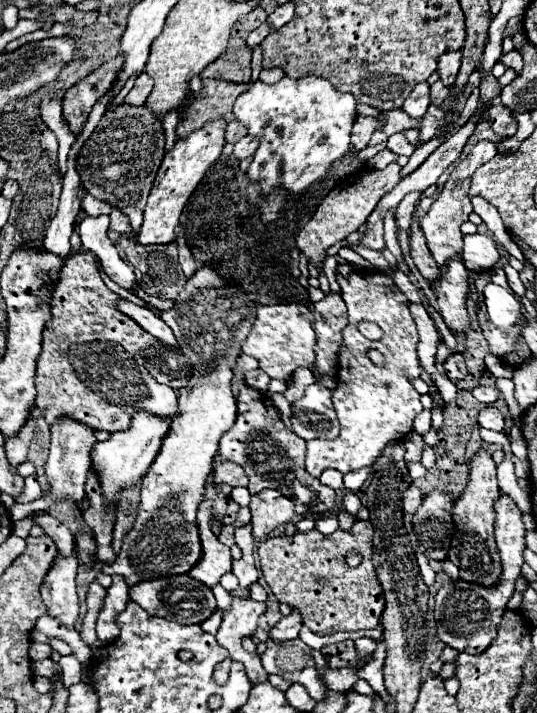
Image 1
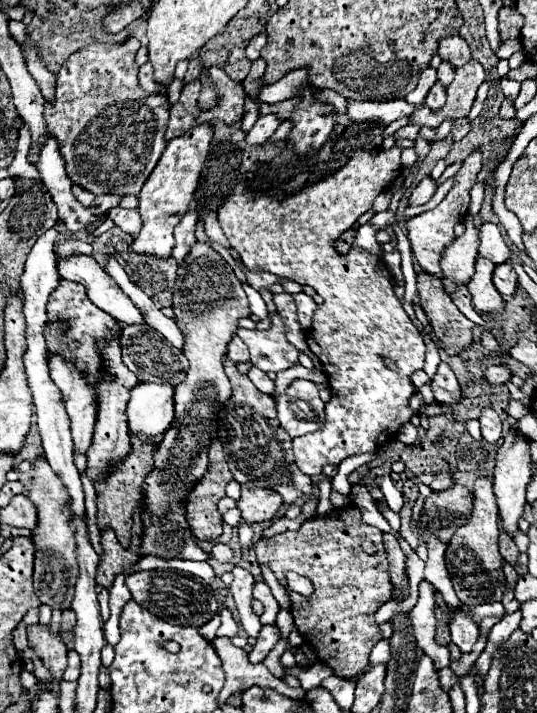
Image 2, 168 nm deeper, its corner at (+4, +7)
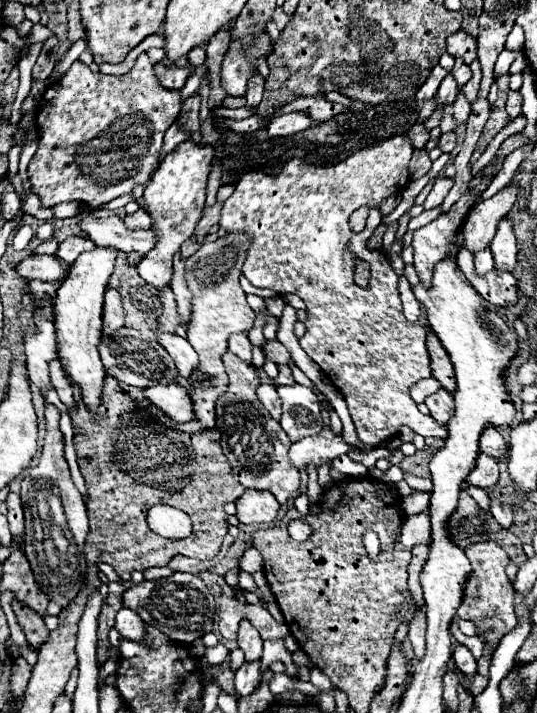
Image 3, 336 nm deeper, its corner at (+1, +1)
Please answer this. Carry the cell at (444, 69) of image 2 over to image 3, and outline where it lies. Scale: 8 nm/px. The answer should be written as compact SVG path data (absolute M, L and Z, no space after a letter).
M455 59L455 67L453 67L453 77L457 77L457 83L459 83L459 87L463 87L469 79L471 79L471 69L469 69L469 65L465 65L461 59Z

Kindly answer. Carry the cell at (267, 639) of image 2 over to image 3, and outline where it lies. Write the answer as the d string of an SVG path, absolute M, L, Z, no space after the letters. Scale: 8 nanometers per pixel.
M255 661L255 665L247 665L243 663L237 673L235 673L235 681L233 681L233 687L235 687L235 693L239 697L247 697L255 691L255 685L257 685L257 679L259 679L259 661Z

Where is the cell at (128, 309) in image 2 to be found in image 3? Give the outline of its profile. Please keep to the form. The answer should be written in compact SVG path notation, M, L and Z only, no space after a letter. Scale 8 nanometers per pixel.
M29 255L17 265L17 273L23 279L41 279L41 281L57 281L65 279L67 267L53 255Z

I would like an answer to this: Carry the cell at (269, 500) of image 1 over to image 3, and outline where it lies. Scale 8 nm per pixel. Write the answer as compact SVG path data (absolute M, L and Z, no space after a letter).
M253 487L245 489L245 493L235 501L235 505L237 505L237 519L245 525L271 523L281 507L269 491L259 491Z

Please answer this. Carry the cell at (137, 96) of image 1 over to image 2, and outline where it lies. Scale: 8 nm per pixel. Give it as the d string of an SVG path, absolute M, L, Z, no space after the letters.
M144 63L138 71L138 81L140 81L140 87L146 91L146 93L156 93L156 91L162 91L164 87L162 85L156 85L154 83L154 69L150 63Z

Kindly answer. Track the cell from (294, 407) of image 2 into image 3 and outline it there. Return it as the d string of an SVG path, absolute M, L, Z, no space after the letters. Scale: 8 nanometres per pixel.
M277 385L277 393L283 401L281 427L293 443L303 437L317 435L323 429L321 407L309 387Z

